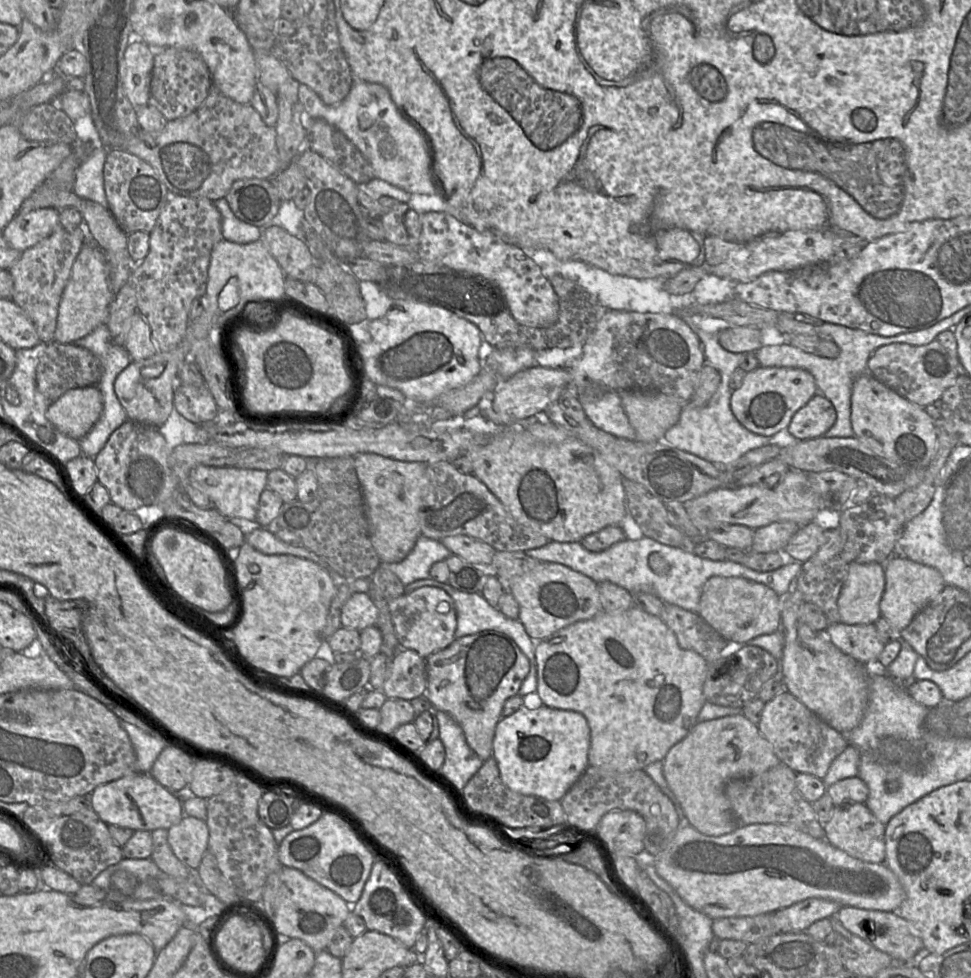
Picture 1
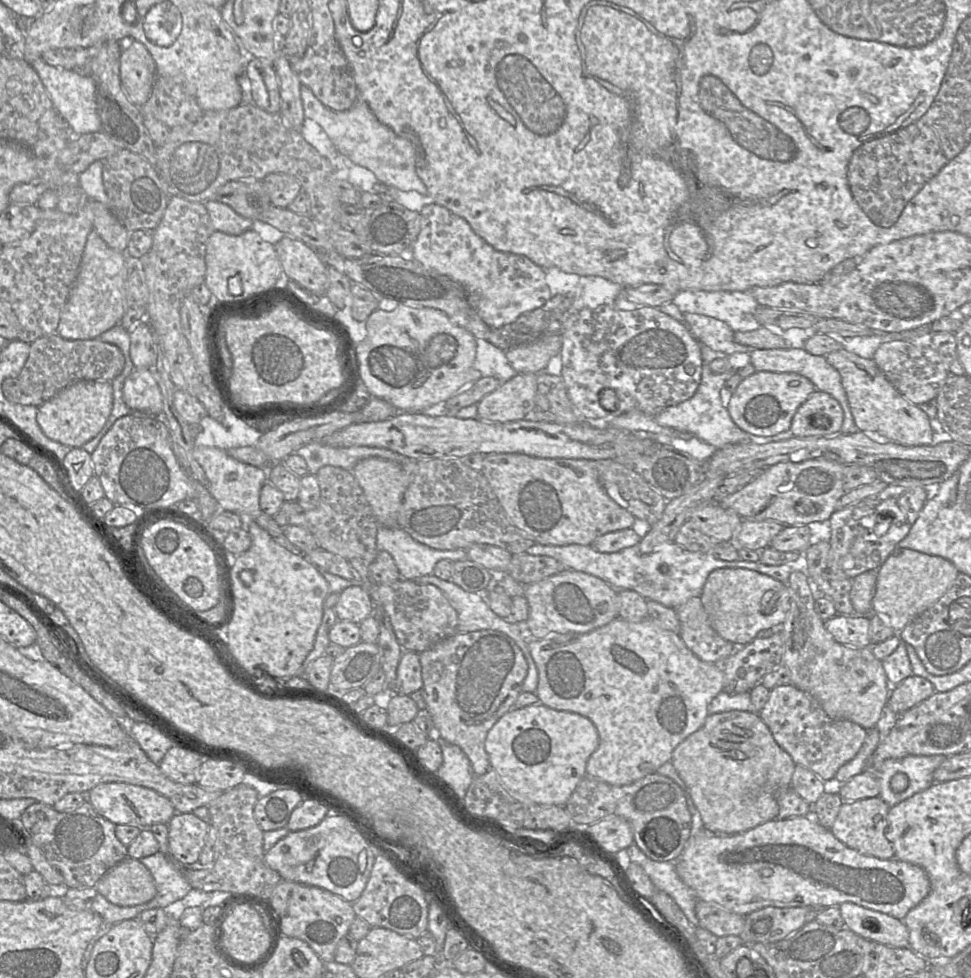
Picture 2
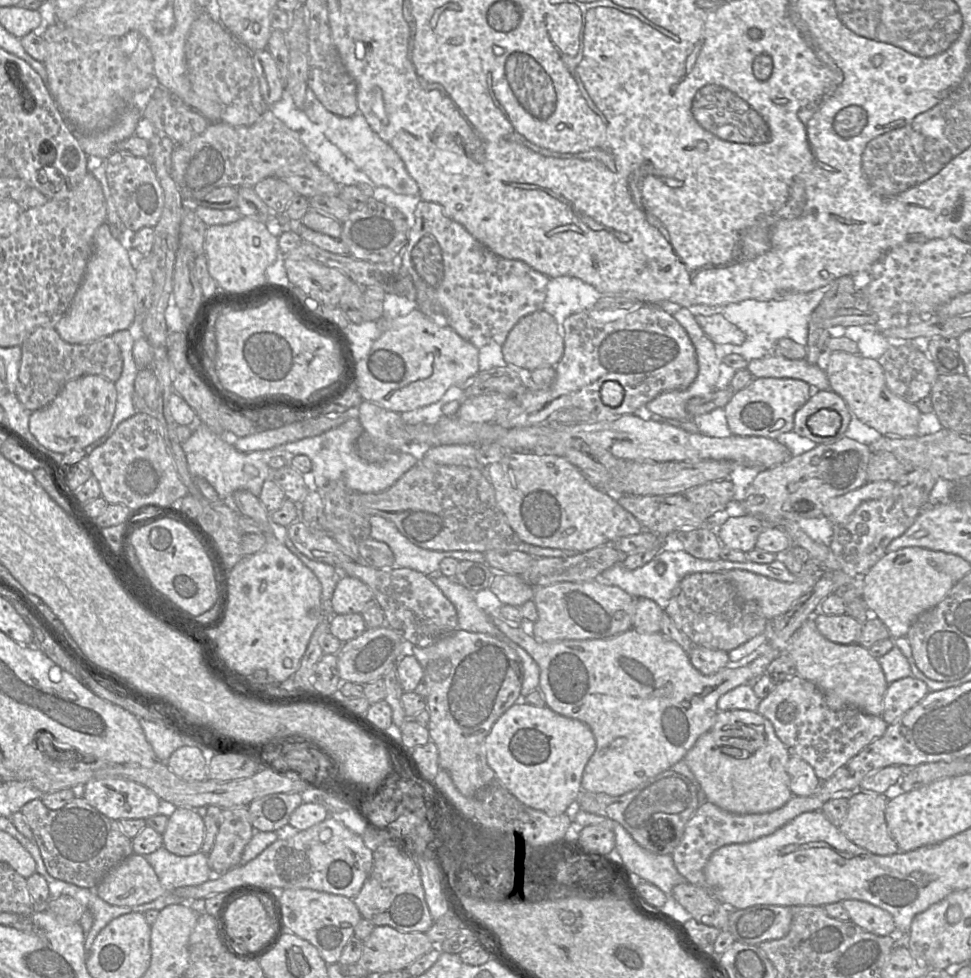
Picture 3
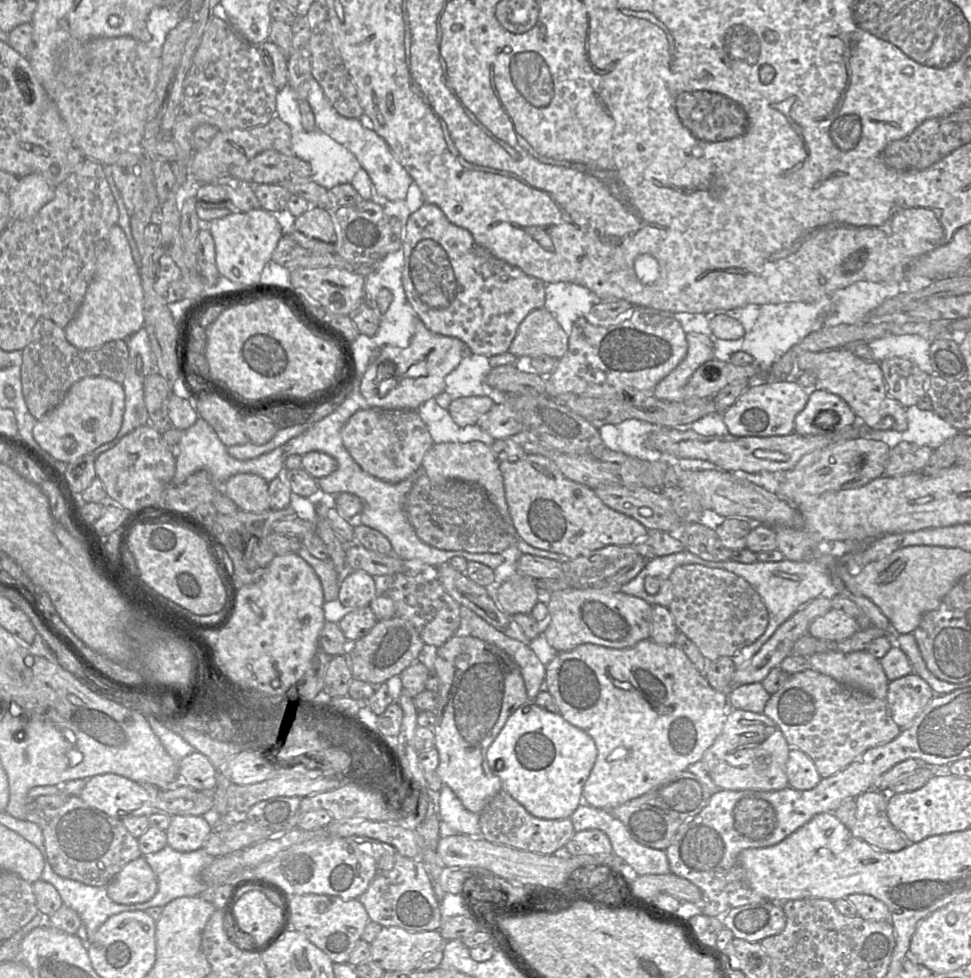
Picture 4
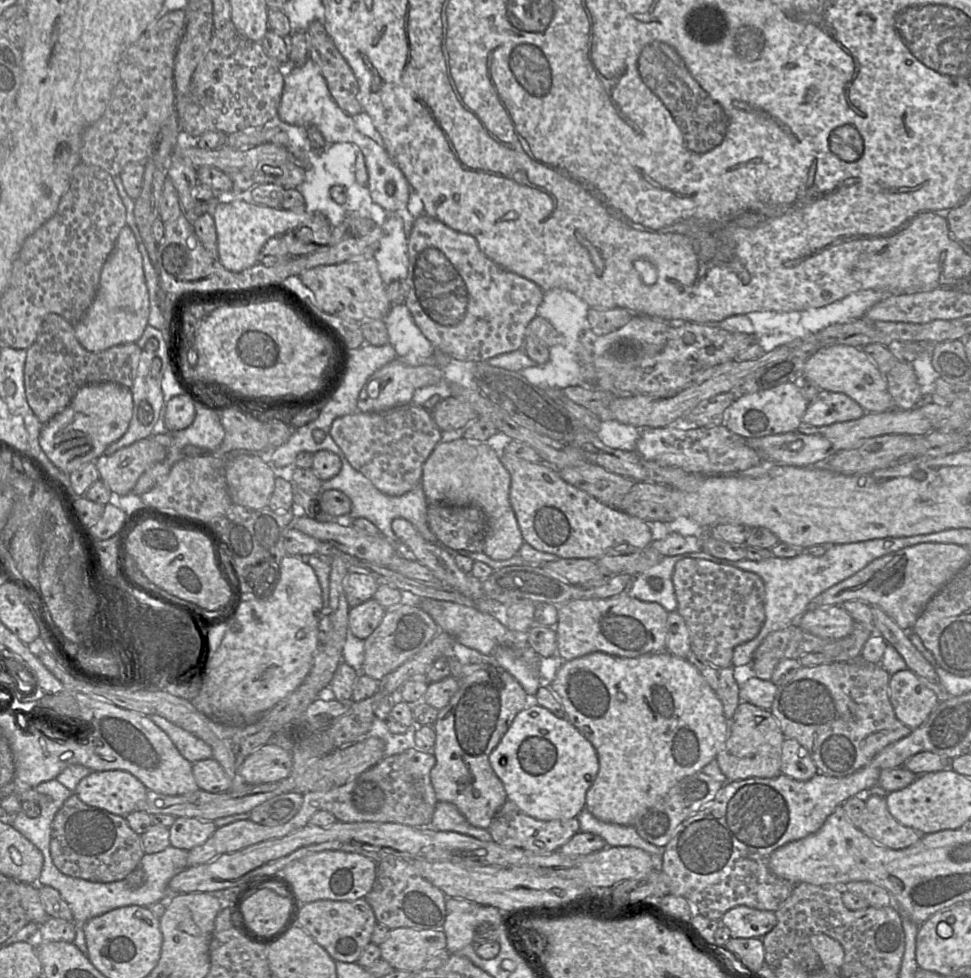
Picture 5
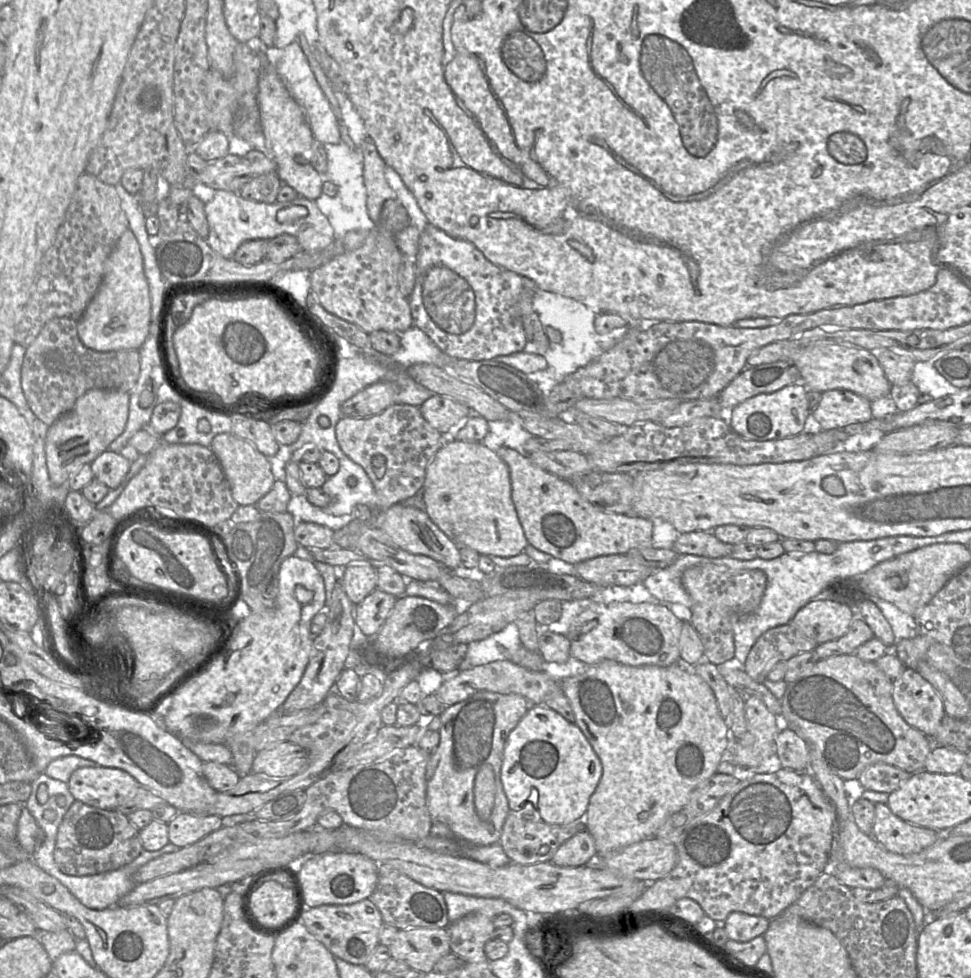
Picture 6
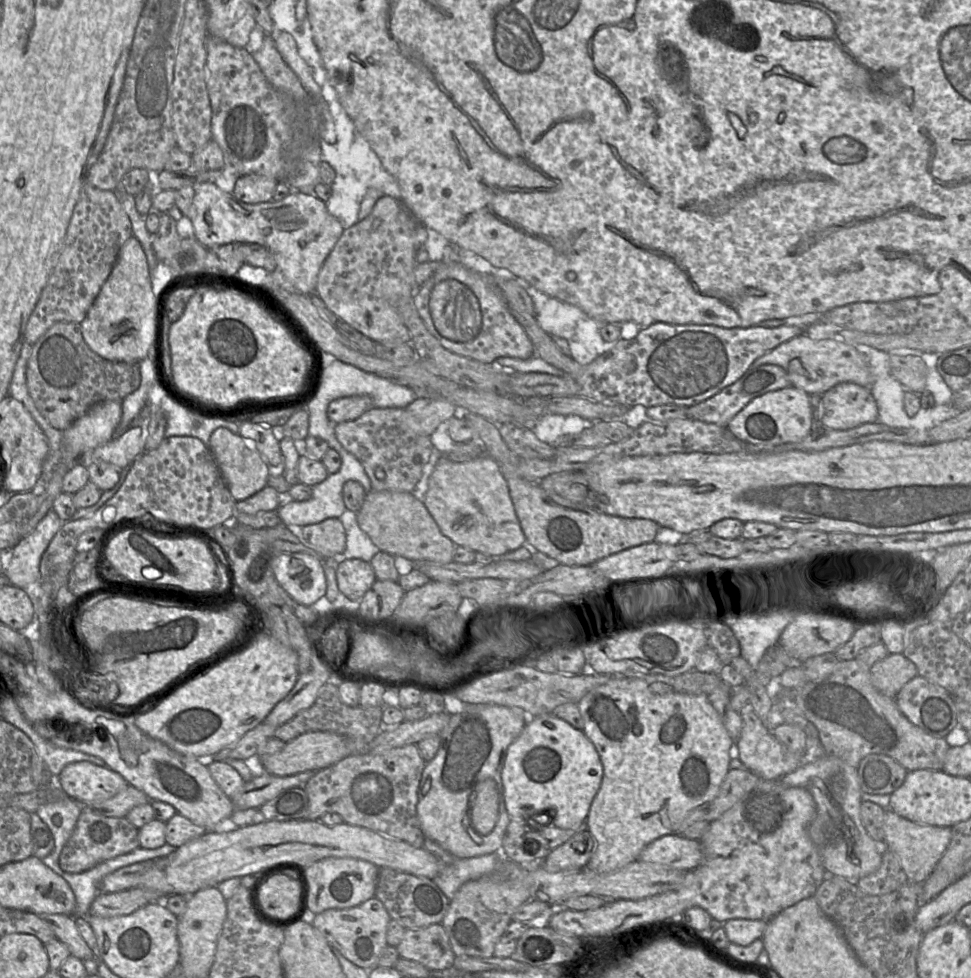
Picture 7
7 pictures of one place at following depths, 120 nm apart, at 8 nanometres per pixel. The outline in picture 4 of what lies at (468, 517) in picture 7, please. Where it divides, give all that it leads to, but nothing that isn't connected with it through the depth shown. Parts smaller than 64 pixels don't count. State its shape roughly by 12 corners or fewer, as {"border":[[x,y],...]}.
{"border":[[481,441],[433,444],[421,467],[434,482],[480,486],[512,525],[503,476]]}

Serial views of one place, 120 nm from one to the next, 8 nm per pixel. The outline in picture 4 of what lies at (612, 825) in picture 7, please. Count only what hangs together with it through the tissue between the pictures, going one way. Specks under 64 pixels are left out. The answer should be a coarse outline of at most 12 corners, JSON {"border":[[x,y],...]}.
{"border":[[585,643],[547,690],[612,810],[701,761],[730,693],[676,645]]}

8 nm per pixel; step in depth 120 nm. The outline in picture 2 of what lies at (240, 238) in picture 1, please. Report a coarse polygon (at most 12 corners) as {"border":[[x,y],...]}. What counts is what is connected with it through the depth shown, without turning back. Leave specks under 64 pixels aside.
{"border":[[216,200],[203,203],[215,231],[241,235],[254,220]]}

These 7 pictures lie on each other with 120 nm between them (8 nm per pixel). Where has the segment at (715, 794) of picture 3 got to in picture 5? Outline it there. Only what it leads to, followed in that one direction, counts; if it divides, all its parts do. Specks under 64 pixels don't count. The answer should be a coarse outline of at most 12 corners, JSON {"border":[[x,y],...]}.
{"border":[[741,702],[716,756],[728,782],[781,774],[770,710]]}

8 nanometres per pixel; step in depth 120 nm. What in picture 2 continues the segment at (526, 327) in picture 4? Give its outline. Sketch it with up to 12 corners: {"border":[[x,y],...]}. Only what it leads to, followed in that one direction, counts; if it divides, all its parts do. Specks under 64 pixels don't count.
{"border":[[556,332],[505,354],[518,374],[539,374],[560,353]]}

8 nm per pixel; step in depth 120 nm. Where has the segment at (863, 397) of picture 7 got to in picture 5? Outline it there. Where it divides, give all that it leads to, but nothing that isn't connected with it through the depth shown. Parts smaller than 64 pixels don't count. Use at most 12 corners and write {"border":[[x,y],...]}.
{"border":[[820,390],[802,426],[857,420],[866,411],[848,395]]}

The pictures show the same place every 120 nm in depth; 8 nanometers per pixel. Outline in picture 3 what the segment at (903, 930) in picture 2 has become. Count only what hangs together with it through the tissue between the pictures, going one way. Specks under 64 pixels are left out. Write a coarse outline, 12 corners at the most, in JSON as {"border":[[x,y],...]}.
{"border":[[862,900],[841,903],[850,920],[880,936],[898,936],[888,911]]}

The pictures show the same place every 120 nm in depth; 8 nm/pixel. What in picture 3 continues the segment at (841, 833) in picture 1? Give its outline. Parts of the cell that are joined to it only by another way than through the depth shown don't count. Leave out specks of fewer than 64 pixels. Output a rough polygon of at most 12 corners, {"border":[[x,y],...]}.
{"border":[[849,793],[838,827],[877,855],[899,852],[884,793]]}

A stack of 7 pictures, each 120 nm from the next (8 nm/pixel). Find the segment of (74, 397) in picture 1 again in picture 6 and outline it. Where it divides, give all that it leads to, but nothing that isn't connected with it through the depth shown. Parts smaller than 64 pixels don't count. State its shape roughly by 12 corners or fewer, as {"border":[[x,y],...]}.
{"border":[[91,389],[49,426],[49,479],[66,484],[123,433],[129,392]]}

